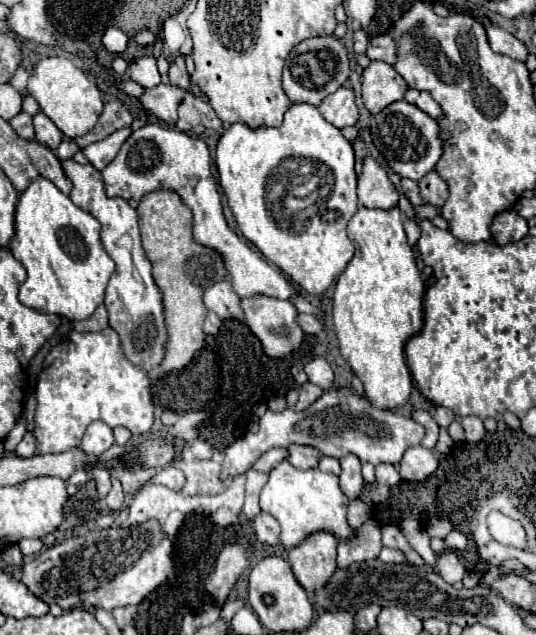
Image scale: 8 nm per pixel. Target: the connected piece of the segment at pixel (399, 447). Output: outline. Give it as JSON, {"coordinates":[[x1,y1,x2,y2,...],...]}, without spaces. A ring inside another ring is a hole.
{"coordinates":[[336,389,324,393,316,403,312,403,304,411,294,411,290,407,282,411,266,409,266,413,260,417,258,433,248,433,240,437,224,451,222,479,226,479,228,475,236,477,240,473,246,473,254,465,254,461,268,449,288,447,294,443,318,447,322,453,336,459,354,453,362,463,368,461,372,465,378,463,396,465,406,449,420,445,422,437,424,437,424,427,416,425,412,417,402,415,398,411,374,409,366,397,360,397,352,389,342,389,342,391]]}

